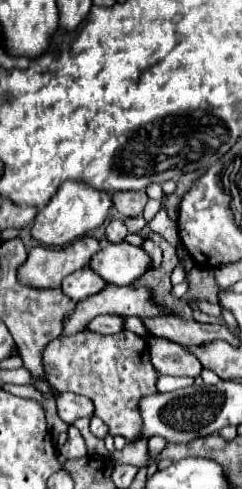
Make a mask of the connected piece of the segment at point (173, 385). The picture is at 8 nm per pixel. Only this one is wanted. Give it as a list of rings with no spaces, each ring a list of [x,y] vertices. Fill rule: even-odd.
[[[162,376],[160,378],[160,392],[172,392],[184,386],[192,386],[192,378],[172,378],[172,376]]]

